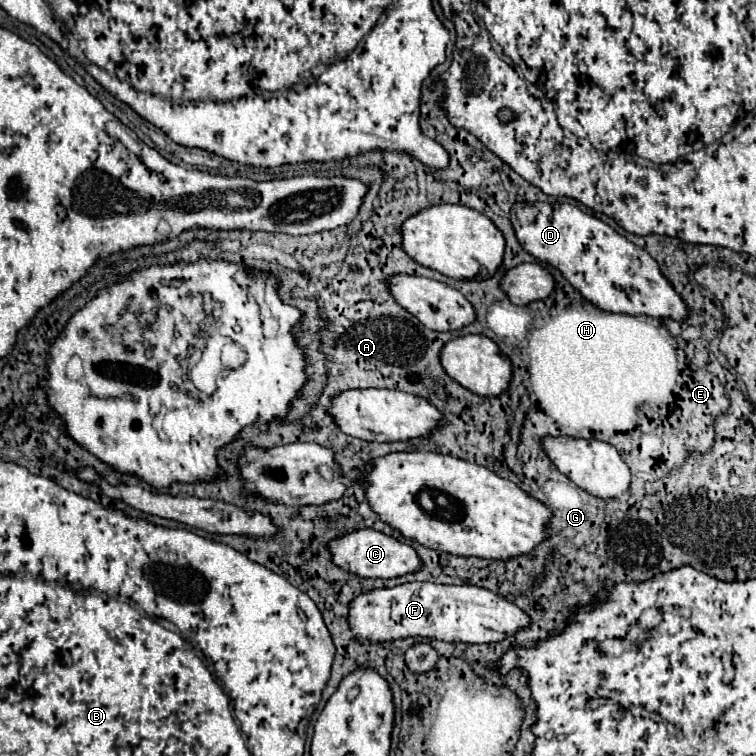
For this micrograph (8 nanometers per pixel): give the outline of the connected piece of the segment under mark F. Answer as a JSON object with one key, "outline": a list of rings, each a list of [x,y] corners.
{"outline":[[[410,582],[366,592],[352,602],[348,622],[352,634],[364,642],[422,636],[456,644],[488,644],[514,636],[520,628],[530,628],[530,616],[496,592],[478,586],[442,586],[430,582]]]}

